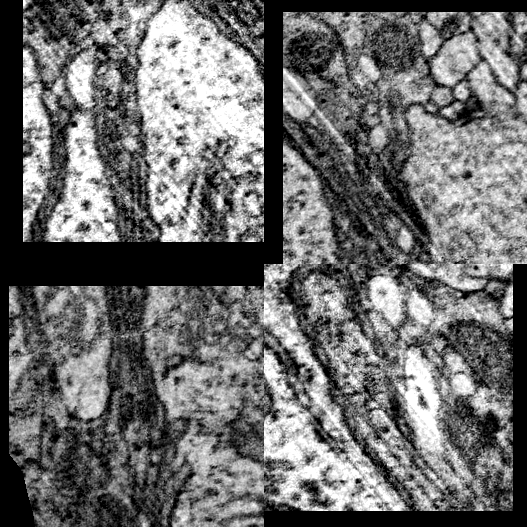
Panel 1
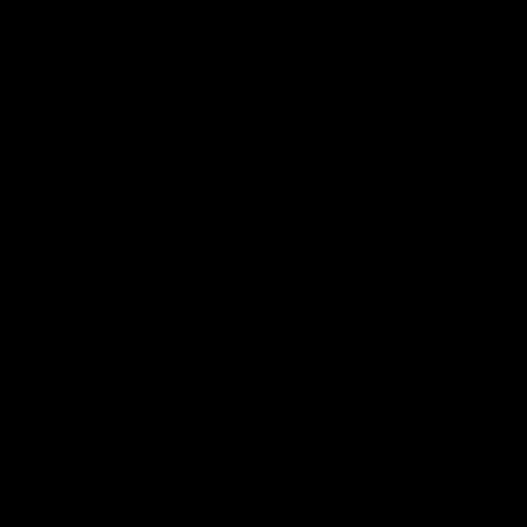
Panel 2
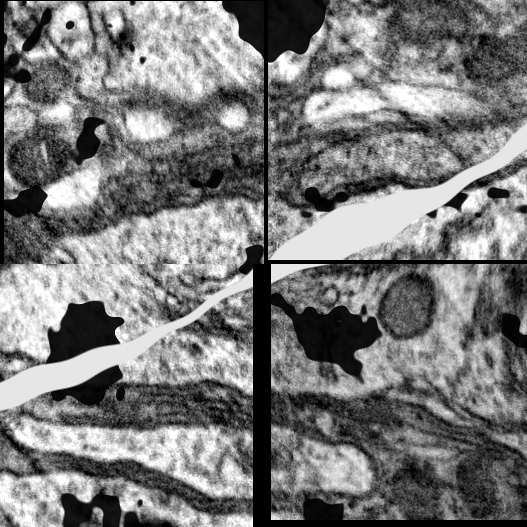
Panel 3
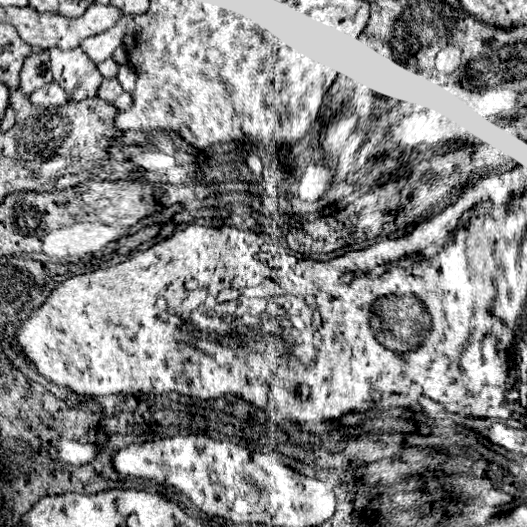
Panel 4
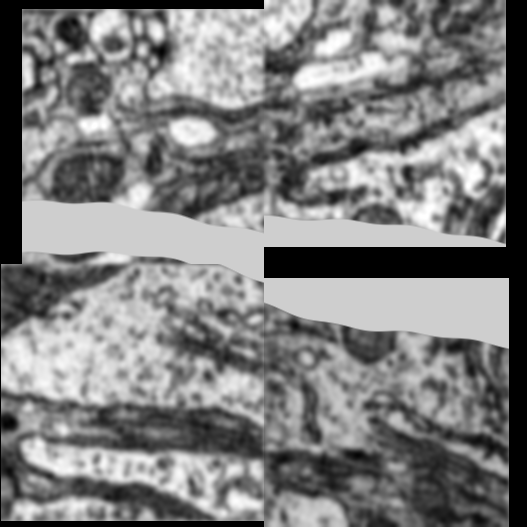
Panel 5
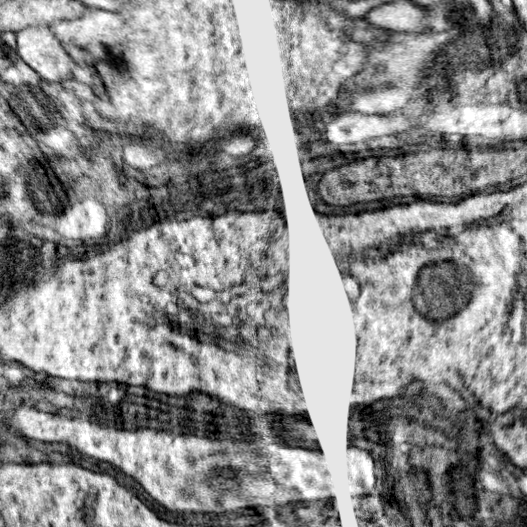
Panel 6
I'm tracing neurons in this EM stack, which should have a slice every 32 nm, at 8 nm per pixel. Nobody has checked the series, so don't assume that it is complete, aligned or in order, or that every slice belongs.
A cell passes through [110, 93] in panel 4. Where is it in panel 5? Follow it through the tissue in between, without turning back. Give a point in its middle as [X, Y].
[143, 49]

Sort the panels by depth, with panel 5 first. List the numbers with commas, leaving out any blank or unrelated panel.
5, 3, 6, 1, 4

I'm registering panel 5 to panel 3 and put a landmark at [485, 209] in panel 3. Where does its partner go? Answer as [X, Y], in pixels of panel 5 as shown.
[443, 160]

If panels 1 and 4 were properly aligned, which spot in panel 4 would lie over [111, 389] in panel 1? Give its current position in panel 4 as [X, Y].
[314, 476]

